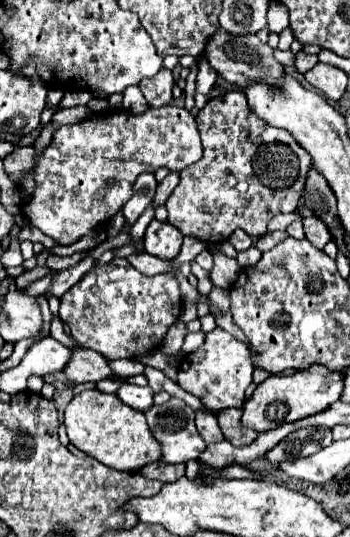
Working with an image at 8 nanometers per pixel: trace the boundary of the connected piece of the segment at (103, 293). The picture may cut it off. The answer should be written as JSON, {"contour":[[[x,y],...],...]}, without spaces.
{"contour":[[[121,257],[83,275],[83,279],[61,297],[59,307],[59,317],[69,325],[71,337],[109,361],[155,351],[167,329],[179,319],[179,313],[181,295],[179,283],[173,275],[147,277]]]}

